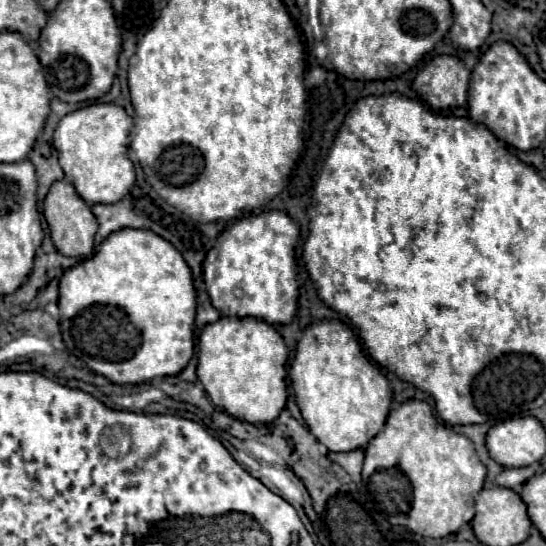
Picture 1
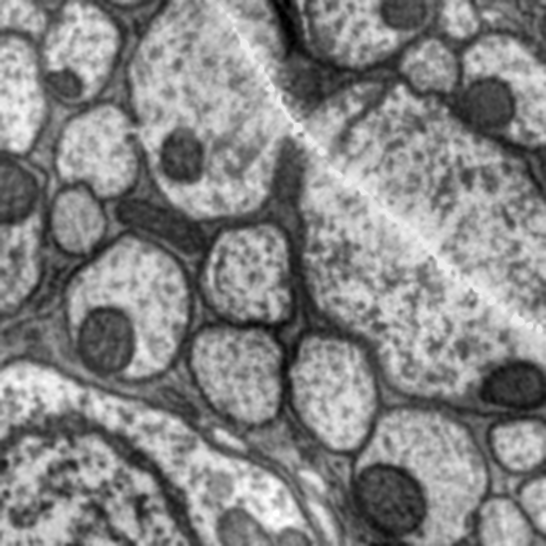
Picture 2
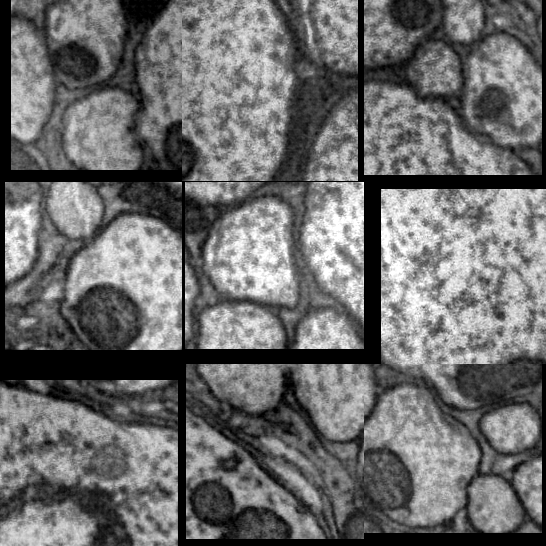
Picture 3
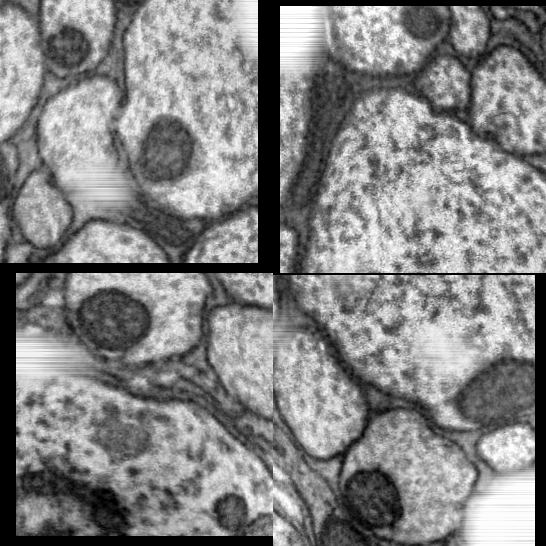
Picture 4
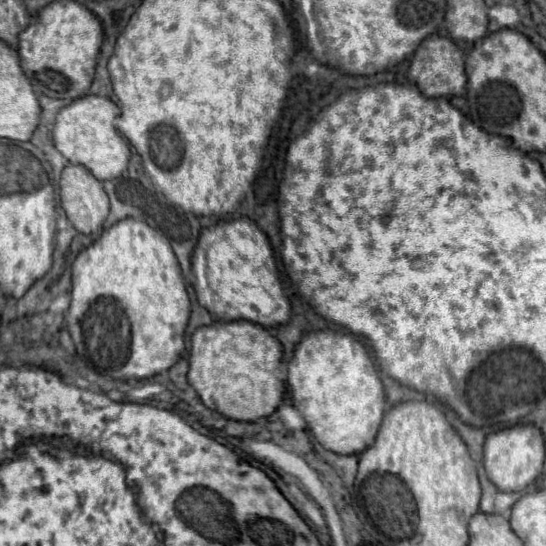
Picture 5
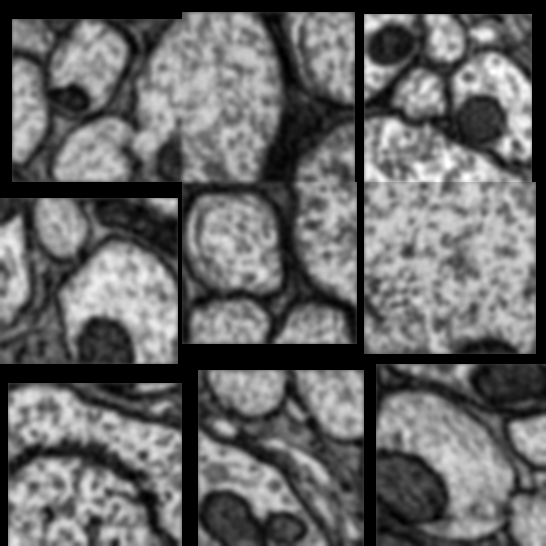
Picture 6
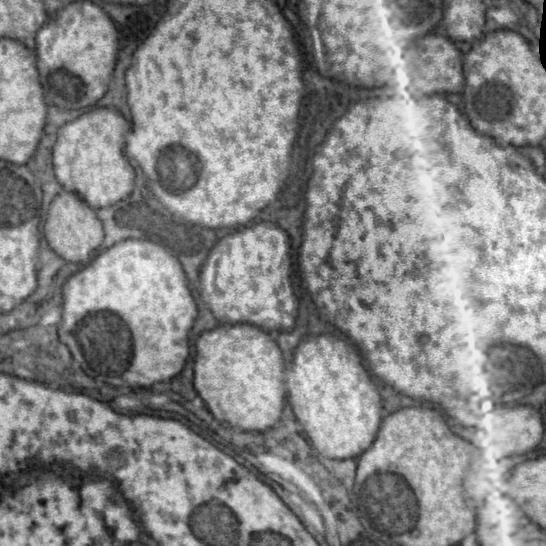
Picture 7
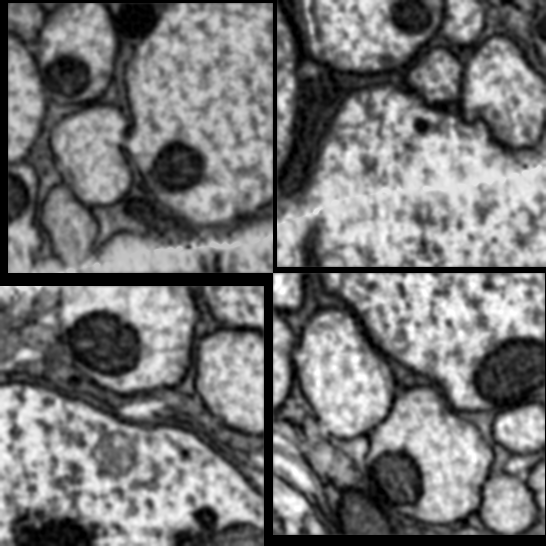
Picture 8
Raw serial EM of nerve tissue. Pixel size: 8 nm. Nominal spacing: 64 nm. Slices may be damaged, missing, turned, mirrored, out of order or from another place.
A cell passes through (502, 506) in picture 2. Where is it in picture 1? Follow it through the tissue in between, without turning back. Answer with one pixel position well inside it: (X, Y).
(501, 522)

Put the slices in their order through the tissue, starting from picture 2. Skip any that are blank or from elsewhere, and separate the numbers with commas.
2, 6, 5, 7, 3, 4, 8, 1

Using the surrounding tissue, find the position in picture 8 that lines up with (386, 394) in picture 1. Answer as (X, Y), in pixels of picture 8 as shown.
(393, 381)

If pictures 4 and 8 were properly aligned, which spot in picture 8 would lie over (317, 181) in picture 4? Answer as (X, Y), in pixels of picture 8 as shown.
(303, 171)

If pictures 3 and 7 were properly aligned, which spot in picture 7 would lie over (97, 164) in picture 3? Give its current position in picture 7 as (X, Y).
(88, 186)

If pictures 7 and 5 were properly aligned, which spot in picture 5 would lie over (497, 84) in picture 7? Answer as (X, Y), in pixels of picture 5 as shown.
(501, 85)

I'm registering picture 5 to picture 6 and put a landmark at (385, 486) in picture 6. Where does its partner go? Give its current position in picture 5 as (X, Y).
(373, 504)

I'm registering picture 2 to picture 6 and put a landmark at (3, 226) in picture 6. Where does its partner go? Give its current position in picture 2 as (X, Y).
(20, 225)

